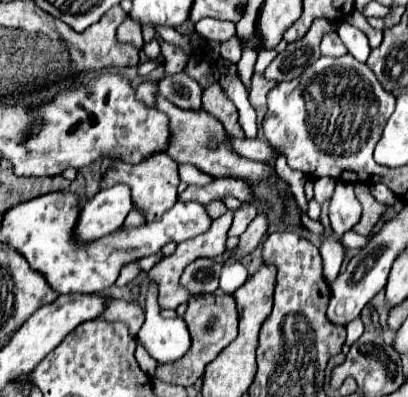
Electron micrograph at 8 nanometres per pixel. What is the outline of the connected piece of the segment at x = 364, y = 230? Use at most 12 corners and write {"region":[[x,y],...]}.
{"region":[[359,190],[363,216],[355,226],[361,236],[371,236],[387,206],[379,204],[367,190]]}

